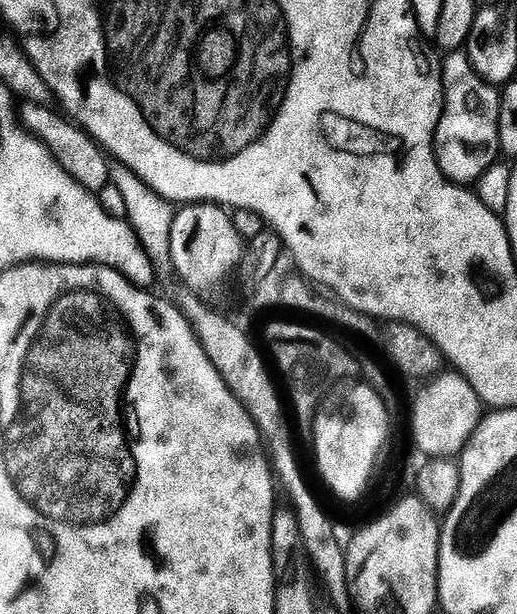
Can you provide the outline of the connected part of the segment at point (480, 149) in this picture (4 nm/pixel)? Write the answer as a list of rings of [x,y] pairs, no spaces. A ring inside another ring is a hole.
[[[455,50],[442,60],[443,116],[435,130],[435,159],[443,176],[460,185],[478,184],[479,178],[500,158],[500,92],[476,73],[462,50]]]

